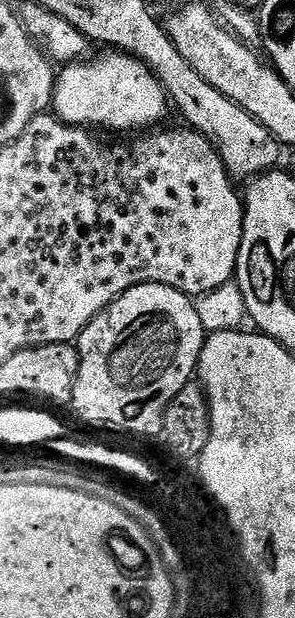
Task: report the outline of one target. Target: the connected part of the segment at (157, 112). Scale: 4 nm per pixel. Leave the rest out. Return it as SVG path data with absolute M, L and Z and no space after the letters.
M112 48L106 49L101 53L105 54L95 55L96 53L94 53L92 56L86 57L84 60L68 63L68 65L62 69L65 71L63 71L62 74L60 71L60 73L56 75L53 83L53 100L51 103L52 113L56 114L58 118L61 118L64 122L71 124L72 126L84 126L86 128L98 128L97 126L102 126L105 130L129 130L125 132L141 132L146 128L153 128L158 124L164 123L161 121L164 120L165 113L167 113L168 110L171 110L169 95L166 94L165 89L161 87L161 81L159 81L159 79L157 79L156 76L145 67L144 62L139 58L134 58L132 54L118 52Z

